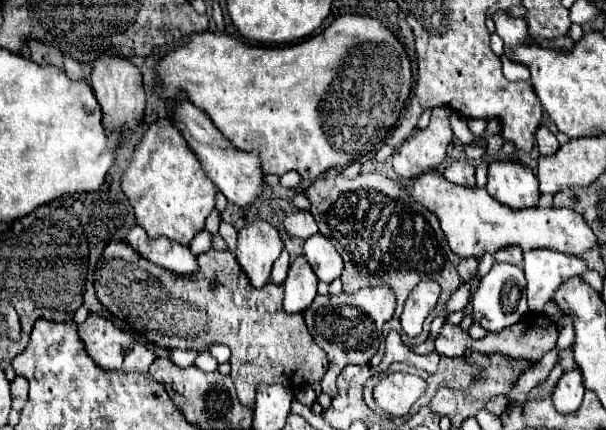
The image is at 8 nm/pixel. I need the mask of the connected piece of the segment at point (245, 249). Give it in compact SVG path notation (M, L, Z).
M253 221L239 231L235 257L253 287L269 283L271 267L283 251L279 231L267 221Z

